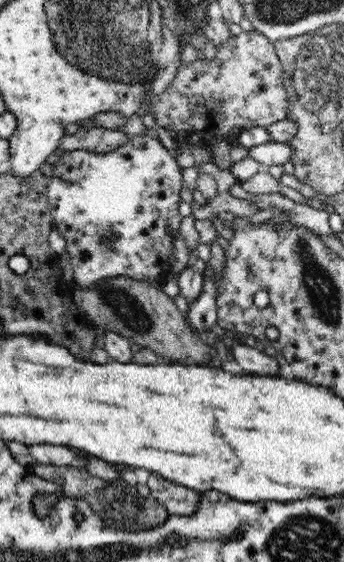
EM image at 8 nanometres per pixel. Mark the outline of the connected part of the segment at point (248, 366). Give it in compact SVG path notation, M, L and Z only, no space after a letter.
M236 344L233 354L236 363L244 370L244 374L274 377L283 374L277 361L264 351L258 351L247 345Z

